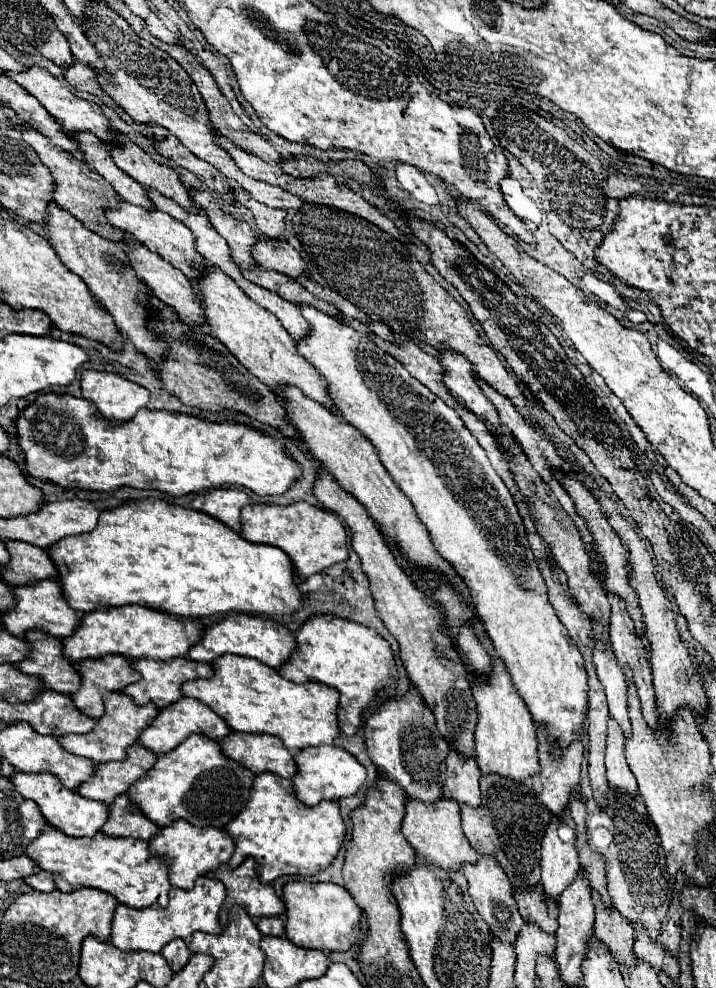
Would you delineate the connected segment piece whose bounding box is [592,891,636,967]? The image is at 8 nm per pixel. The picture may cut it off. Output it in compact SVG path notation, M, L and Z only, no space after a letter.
M592 891L592 897L596 905L596 927L594 927L596 939L602 941L612 951L612 957L618 963L632 967L636 963L636 957L632 951L634 927L618 911L608 911L602 905L600 895L596 891Z

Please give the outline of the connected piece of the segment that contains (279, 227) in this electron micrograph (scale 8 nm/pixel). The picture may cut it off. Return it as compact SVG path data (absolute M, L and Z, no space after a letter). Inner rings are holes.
M234 185L232 187L232 195L236 199L238 205L250 209L256 217L256 225L258 229L266 235L266 237L282 237L284 235L284 209L270 209L264 203L258 203L256 199L252 199L242 187Z

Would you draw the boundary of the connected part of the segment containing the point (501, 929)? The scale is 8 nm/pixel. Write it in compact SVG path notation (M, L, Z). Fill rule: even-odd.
M480 857L474 865L464 865L462 871L464 871L466 879L468 879L468 893L470 893L472 901L474 901L480 917L488 923L490 933L496 939L514 945L516 937L518 937L518 931L524 927L524 919L518 913L518 907L516 907L514 895L512 895L512 883L504 875L502 867L492 857Z

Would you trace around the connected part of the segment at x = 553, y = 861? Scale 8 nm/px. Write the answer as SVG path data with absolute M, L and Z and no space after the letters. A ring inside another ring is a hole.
M552 819L542 839L542 887L546 897L560 895L580 873L580 863L574 847L574 839L564 841L558 835L558 827L570 823L566 819Z

